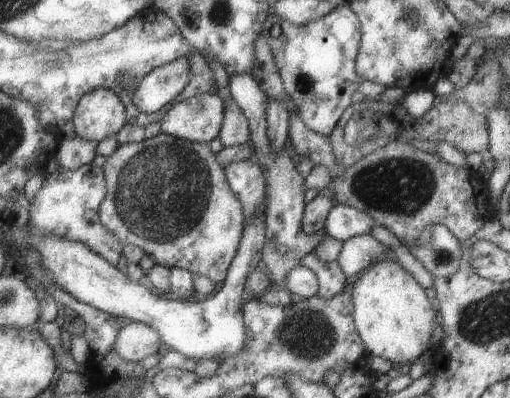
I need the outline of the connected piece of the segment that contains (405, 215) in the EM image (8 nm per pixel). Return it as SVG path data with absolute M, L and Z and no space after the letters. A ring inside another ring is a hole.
M261 31L253 43L253 62L250 73L258 82L258 87L260 87L268 100L275 99L283 103L289 115L288 139L290 139L296 155L299 155L301 160L308 159L312 165L326 167L326 171L328 171L330 177L326 188L331 191L330 197L332 197L334 203L338 202L369 215L376 224L388 229L397 240L403 243L406 249L410 244L415 244L416 238L420 235L425 225L445 225L448 231L459 242L468 239L492 216L493 211L492 207L490 207L490 199L488 198L487 181L480 173L470 167L463 168L449 164L442 161L436 154L420 151L412 147L412 144L391 140L385 146L375 149L373 152L364 155L364 157L358 158L348 168L337 166L333 158L330 140L323 135L309 130L297 114L297 107L284 89L273 55L271 54L271 49Z

